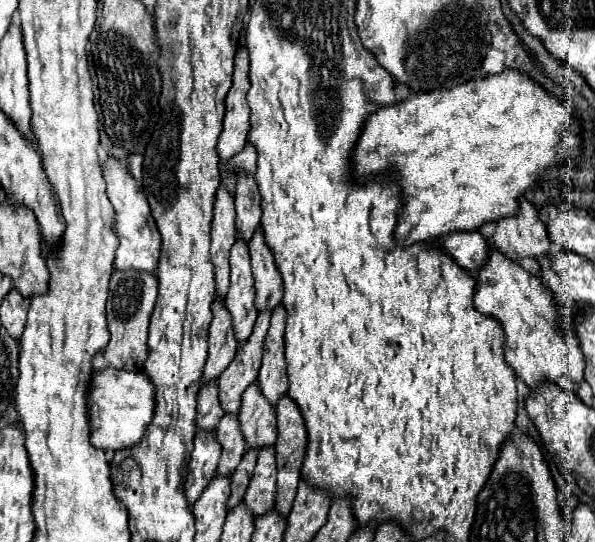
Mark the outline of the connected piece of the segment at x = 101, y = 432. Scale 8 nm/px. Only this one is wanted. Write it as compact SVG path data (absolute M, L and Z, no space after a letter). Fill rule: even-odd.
M117 368L97 370L93 374L93 392L89 396L89 418L93 420L93 446L101 450L121 450L139 444L155 412L157 386L145 372L127 372Z

